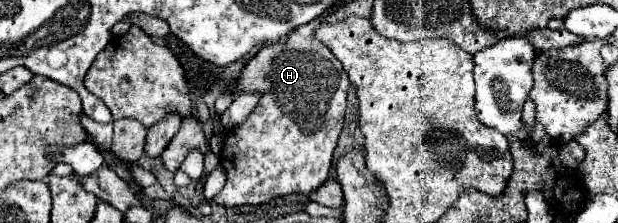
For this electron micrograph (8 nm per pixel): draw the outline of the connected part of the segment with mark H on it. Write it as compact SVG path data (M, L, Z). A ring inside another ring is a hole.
M314 19L306 25L296 27L288 33L286 41L264 45L240 71L238 79L226 87L234 97L244 93L260 93L258 105L248 115L242 125L232 127L224 135L224 147L220 151L220 165L226 171L226 185L214 197L214 201L222 207L238 207L238 205L260 205L268 203L278 195L290 193L310 193L320 187L326 179L326 173L332 167L332 153L342 131L344 111L346 111L346 95L348 95L348 75L342 63L328 51L312 31L320 27L320 19Z

